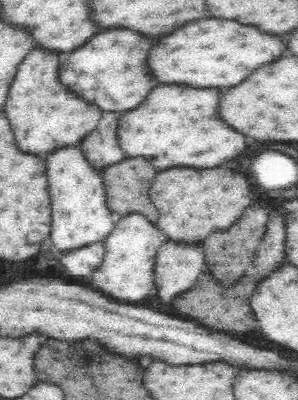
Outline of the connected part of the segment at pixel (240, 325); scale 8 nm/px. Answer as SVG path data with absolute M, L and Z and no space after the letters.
M205 273L198 278L194 289L178 295L178 299L174 301L174 309L178 315L188 315L188 319L196 319L198 323L214 330L228 331L229 334L230 331L248 333L248 331L254 331L257 325L257 319L250 305L250 299L257 285L253 276L244 276L234 287L224 289L215 282L210 273Z

